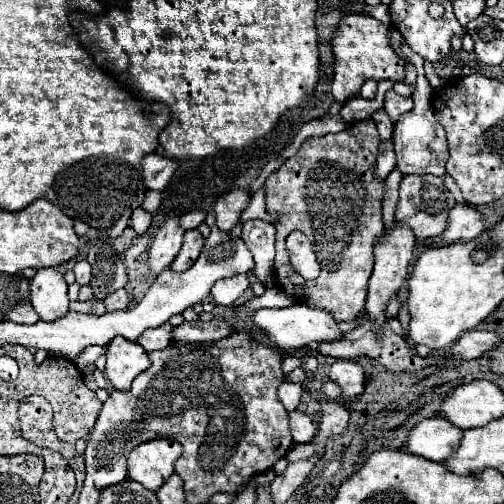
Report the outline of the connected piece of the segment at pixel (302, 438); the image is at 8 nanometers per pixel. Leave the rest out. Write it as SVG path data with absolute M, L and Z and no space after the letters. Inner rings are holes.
M298 410L290 412L290 432L294 442L310 442L314 434L318 432L318 424L314 422L312 416L306 416Z

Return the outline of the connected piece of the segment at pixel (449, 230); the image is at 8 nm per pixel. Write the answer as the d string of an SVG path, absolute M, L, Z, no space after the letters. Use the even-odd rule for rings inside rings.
M454 206L448 216L448 226L438 238L424 240L424 246L434 246L438 242L442 244L454 244L460 240L474 240L484 232L484 216L474 206Z

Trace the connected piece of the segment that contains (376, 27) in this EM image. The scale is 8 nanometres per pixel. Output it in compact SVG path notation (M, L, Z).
M350 14L342 18L338 24L338 34L332 38L332 54L334 54L334 80L332 80L332 94L338 102L350 100L362 84L370 78L374 80L404 80L404 62L394 54L388 40L388 26L380 20L364 14Z

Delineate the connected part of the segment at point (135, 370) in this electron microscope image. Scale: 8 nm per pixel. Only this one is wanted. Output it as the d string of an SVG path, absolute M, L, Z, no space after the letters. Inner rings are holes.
M114 338L108 344L106 360L104 372L116 390L128 390L132 380L142 370L150 368L146 350L138 342L130 342L126 338Z

